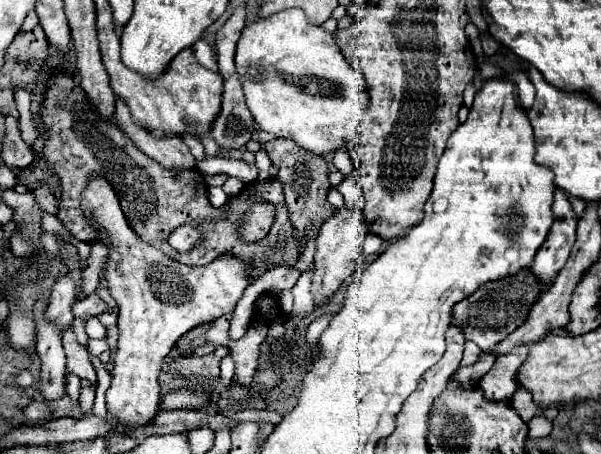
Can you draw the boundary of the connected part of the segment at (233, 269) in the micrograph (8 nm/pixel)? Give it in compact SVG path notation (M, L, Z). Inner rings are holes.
M91 175L91 179L87 181L87 187L81 193L81 211L87 217L89 225L93 225L97 229L99 243L109 247L105 277L109 283L109 293L117 301L117 307L119 307L119 321L117 321L119 349L115 353L115 367L111 371L113 381L111 381L111 387L107 389L107 411L113 419L117 419L117 423L123 429L139 429L139 427L149 425L151 419L159 411L161 389L159 389L157 377L159 377L165 355L179 341L179 335L185 335L199 325L211 323L225 313L233 313L237 301L241 299L241 295L243 295L245 287L251 283L251 279L247 279L247 271L245 271L243 261L239 261L235 257L223 255L205 267L189 267L189 265L169 259L159 249L143 243L135 235L135 231L131 231L131 227L119 207L119 199L105 177Z

